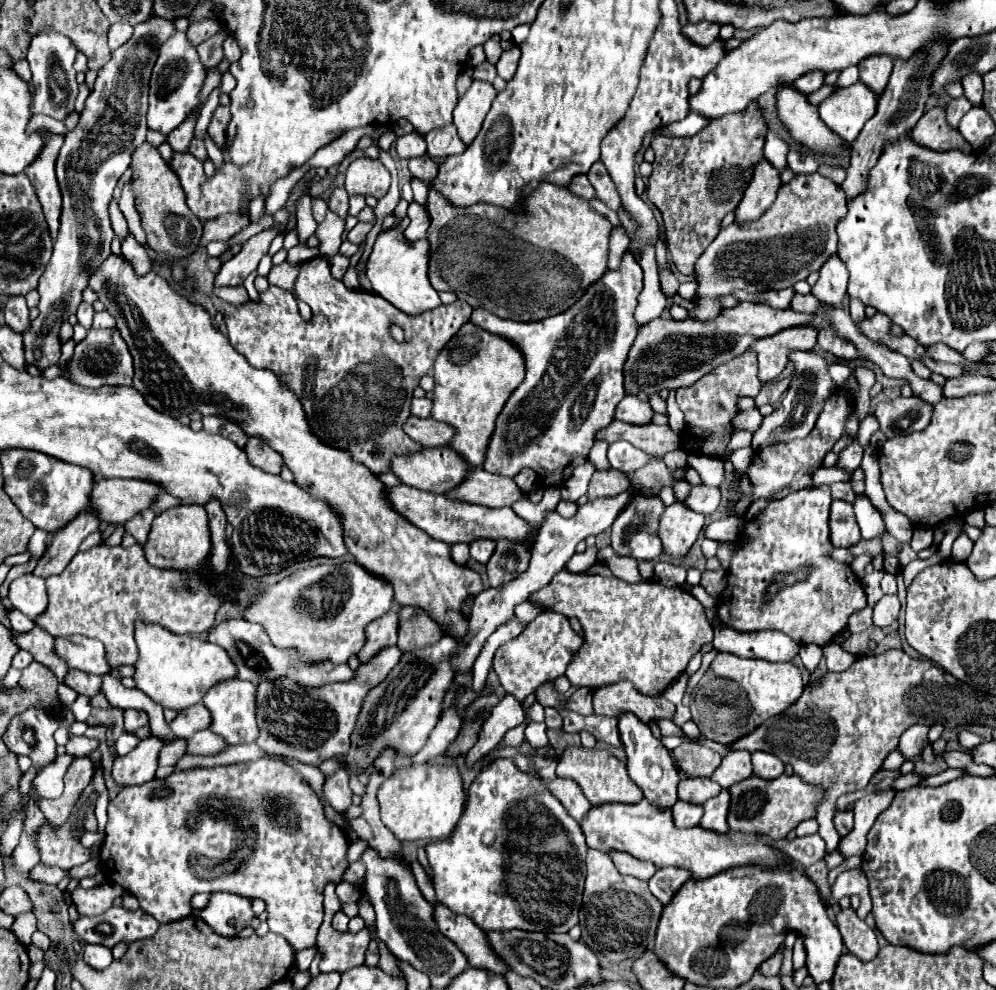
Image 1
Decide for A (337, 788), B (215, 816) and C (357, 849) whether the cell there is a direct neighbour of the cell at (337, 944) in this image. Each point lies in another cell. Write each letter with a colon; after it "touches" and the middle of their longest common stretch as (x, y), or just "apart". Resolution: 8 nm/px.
A: apart
B: touches (317, 934)
C: apart

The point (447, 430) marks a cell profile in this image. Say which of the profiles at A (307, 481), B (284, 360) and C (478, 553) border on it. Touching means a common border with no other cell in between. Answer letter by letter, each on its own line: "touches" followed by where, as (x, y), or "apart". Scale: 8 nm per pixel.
A: apart
B: touches (409, 435)
C: apart

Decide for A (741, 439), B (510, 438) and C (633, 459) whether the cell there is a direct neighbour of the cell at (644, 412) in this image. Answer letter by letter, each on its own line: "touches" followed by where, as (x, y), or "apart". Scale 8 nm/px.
A: apart
B: touches (617, 405)
C: apart

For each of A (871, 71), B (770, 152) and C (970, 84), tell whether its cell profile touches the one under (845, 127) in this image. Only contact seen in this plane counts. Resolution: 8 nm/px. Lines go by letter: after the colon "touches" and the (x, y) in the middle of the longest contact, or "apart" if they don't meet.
A: touches (869, 88)
B: apart
C: apart

